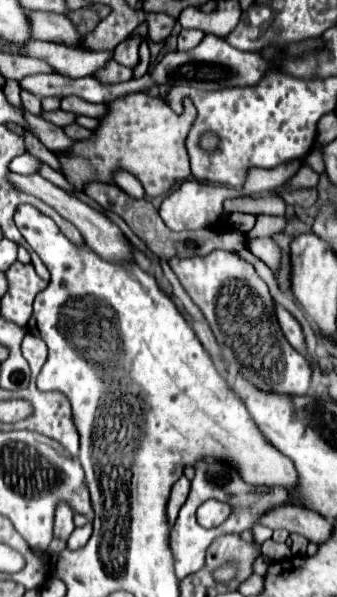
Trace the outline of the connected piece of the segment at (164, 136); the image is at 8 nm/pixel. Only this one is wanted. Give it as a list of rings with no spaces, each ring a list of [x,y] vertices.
[[[130,94],[122,100],[108,104],[110,112],[102,118],[96,136],[92,140],[80,140],[70,158],[60,158],[64,176],[78,190],[84,182],[112,182],[114,168],[124,168],[136,176],[148,196],[168,192],[176,180],[190,176],[190,164],[186,154],[186,134],[194,122],[196,108],[190,100],[184,100],[184,114],[176,114],[164,100],[150,98],[148,94]]]

